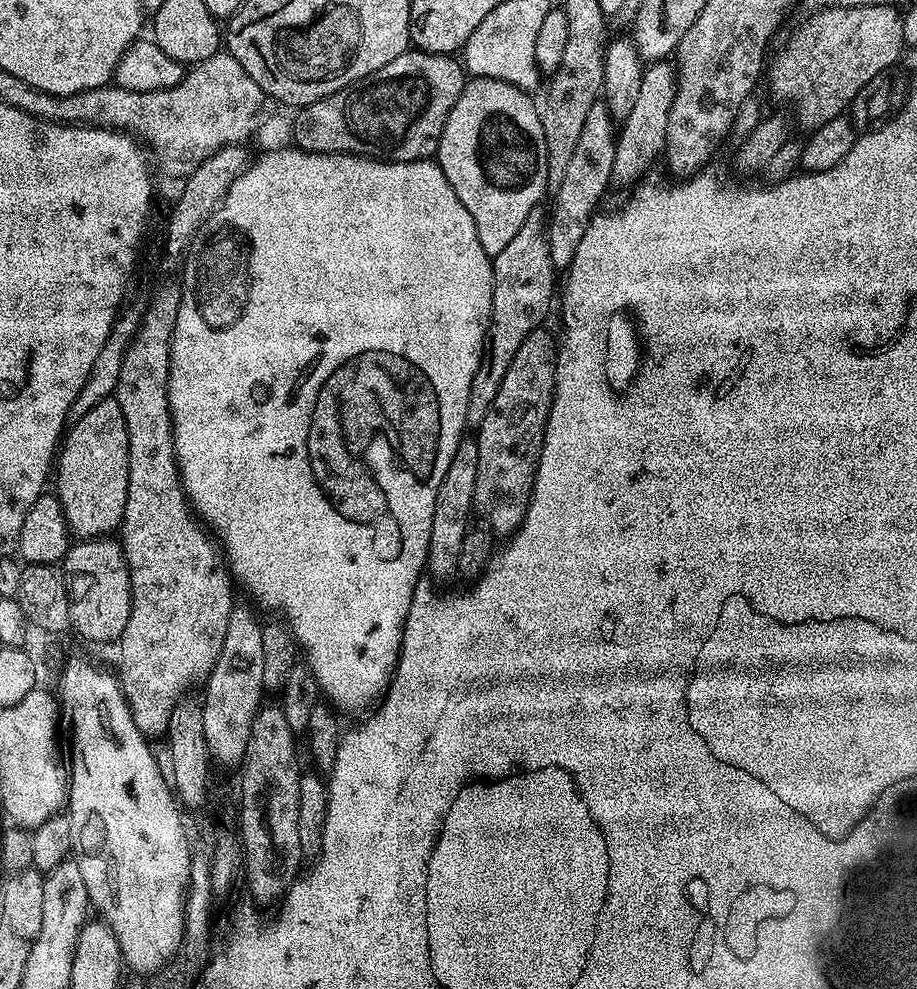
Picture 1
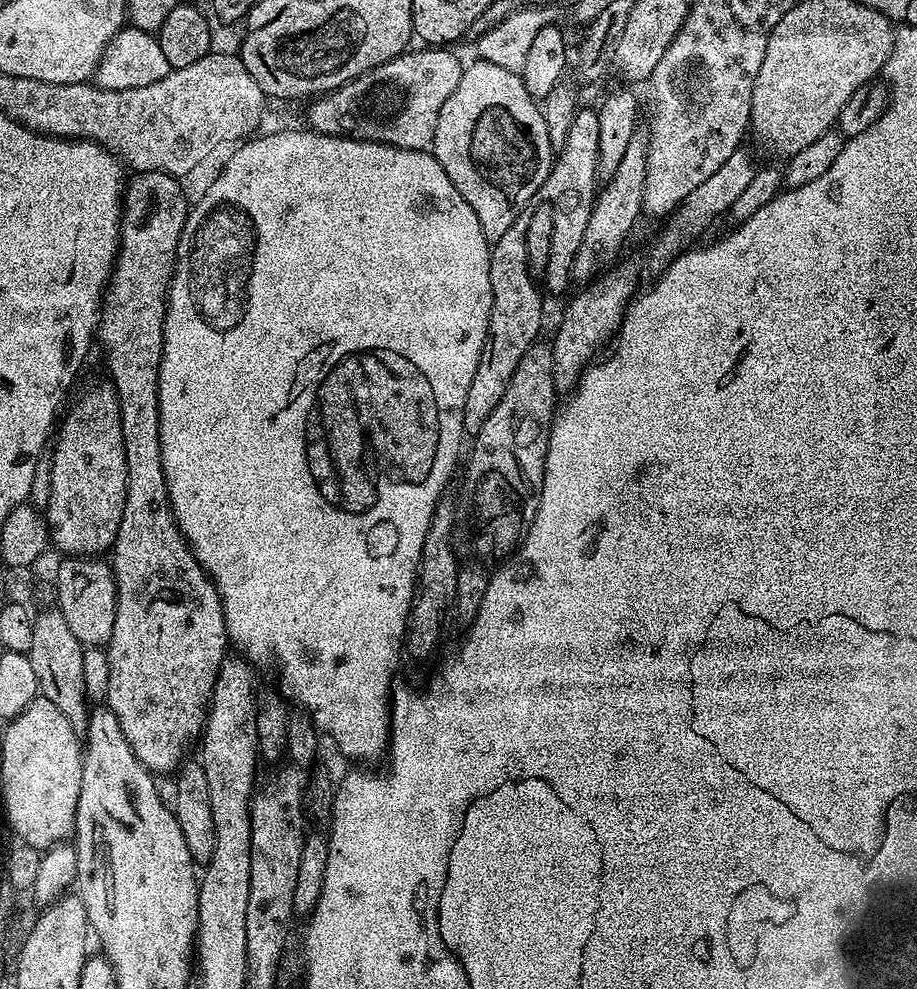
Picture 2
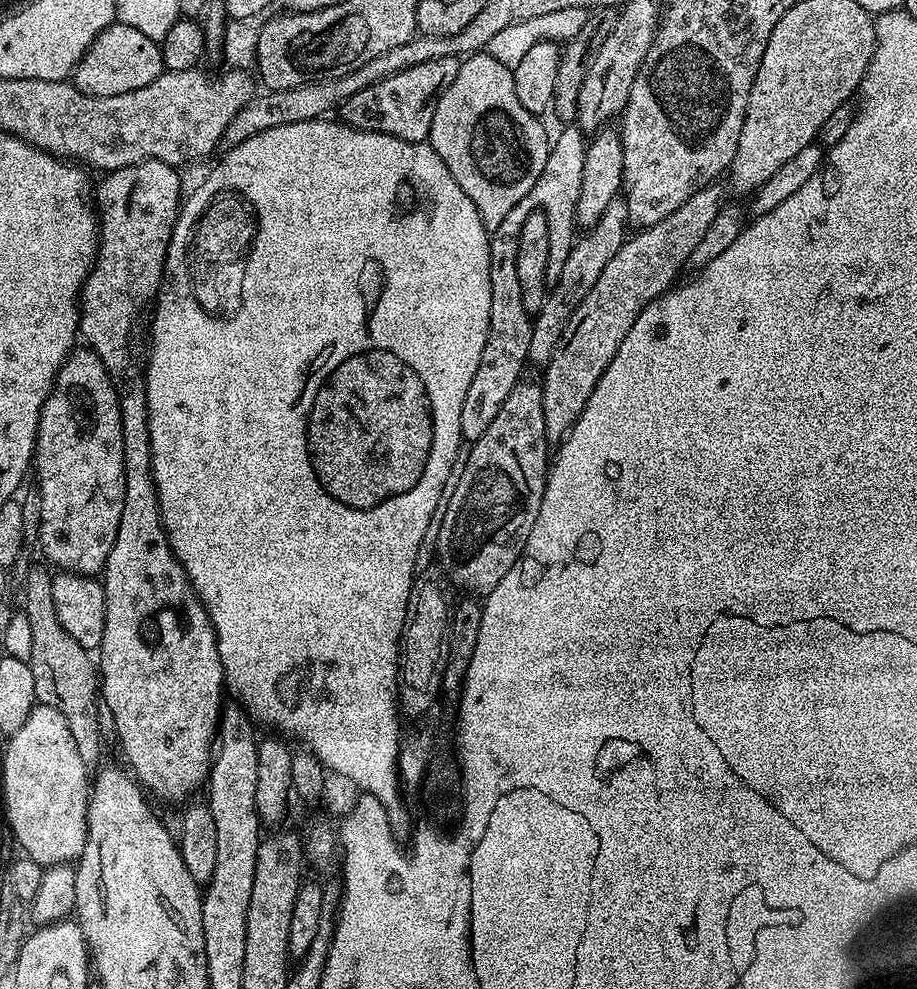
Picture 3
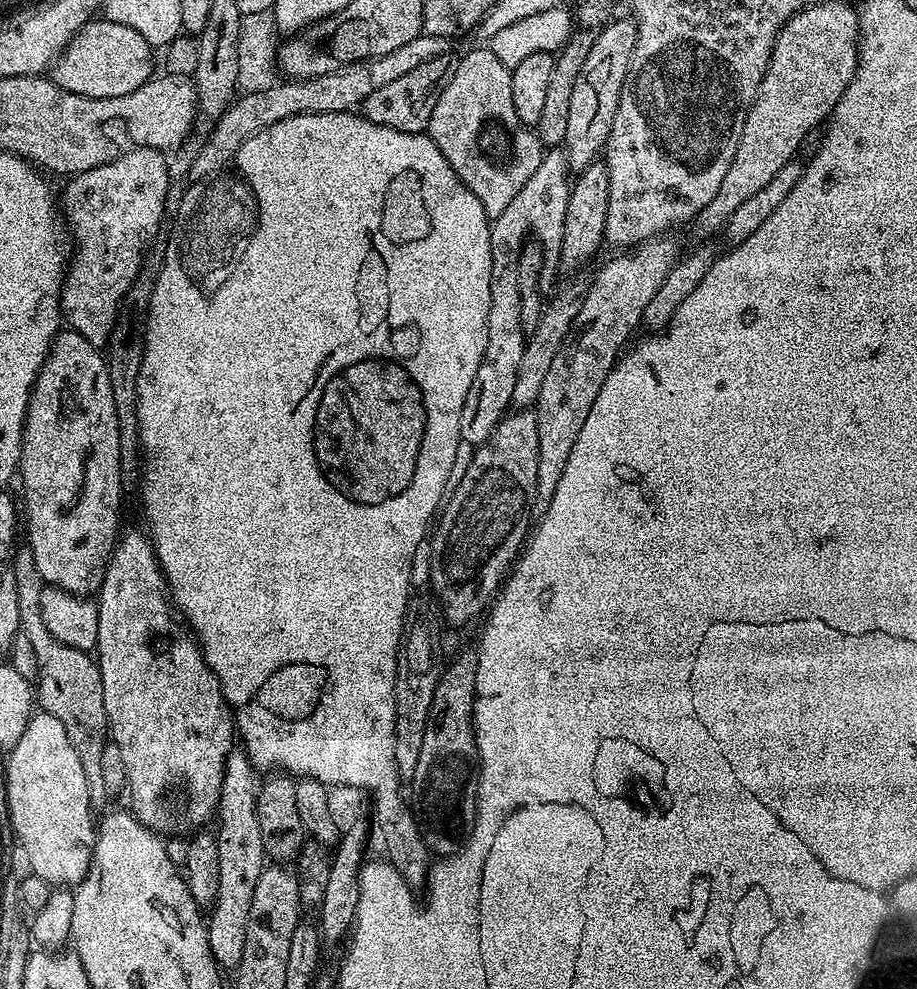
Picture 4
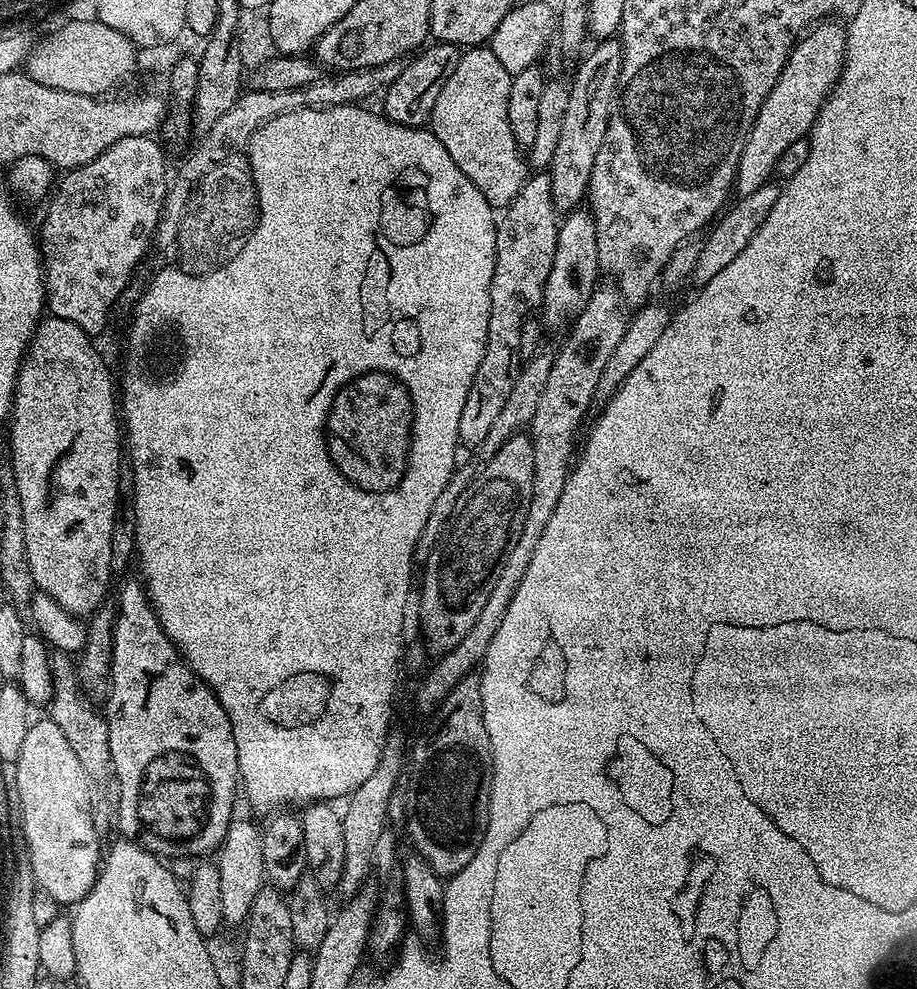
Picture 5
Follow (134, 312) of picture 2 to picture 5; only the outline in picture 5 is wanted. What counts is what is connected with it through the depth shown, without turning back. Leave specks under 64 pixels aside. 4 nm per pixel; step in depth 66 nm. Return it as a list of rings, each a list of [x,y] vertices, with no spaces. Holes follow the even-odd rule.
[[[152,136],[122,138],[98,154],[98,158],[86,162],[80,168],[65,171],[47,201],[48,213],[44,216],[44,225],[38,228],[47,311],[66,322],[74,322],[74,326],[93,338],[99,337],[99,332],[107,326],[108,315],[111,312],[113,314],[117,307],[123,288],[137,271],[136,263],[143,258],[144,250],[148,244],[150,246],[150,237],[160,223],[164,197],[170,187],[163,150],[161,141]],[[125,579],[123,583],[124,585],[120,588],[120,597],[114,600],[114,605],[116,607],[116,621],[114,622],[113,628],[113,638],[112,638],[112,678],[108,685],[108,695],[106,697],[106,705],[108,704],[108,708],[106,707],[106,719],[108,722],[108,733],[110,734],[110,758],[112,759],[112,776],[114,777],[114,788],[120,791],[120,804],[115,805],[114,812],[118,817],[118,828],[120,828],[125,837],[129,840],[135,840],[136,843],[140,844],[145,848],[147,852],[153,852],[155,856],[161,858],[169,858],[168,856],[196,856],[195,858],[204,858],[209,854],[207,852],[215,853],[217,849],[219,849],[221,842],[226,838],[226,830],[230,826],[230,822],[232,821],[234,815],[234,809],[232,809],[232,802],[236,798],[236,792],[238,796],[238,762],[236,759],[238,758],[238,746],[234,746],[234,730],[230,726],[230,718],[226,714],[226,710],[222,706],[222,702],[218,702],[218,698],[214,693],[210,690],[210,686],[204,683],[203,680],[200,679],[199,676],[196,675],[196,672],[193,668],[189,666],[189,664],[184,663],[183,656],[180,655],[180,651],[176,649],[175,642],[164,633],[164,628],[160,625],[160,620],[156,617],[156,612],[152,609],[151,601],[148,598],[146,593],[146,588],[143,583],[139,579],[136,580],[128,580]]]

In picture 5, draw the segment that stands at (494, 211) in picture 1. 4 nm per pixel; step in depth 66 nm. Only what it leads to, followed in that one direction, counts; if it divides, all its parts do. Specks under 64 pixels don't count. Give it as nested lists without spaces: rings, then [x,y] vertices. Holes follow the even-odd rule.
[[[472,46],[461,51],[458,67],[454,69],[454,74],[450,74],[446,86],[442,86],[442,91],[438,94],[438,102],[434,102],[434,110],[430,117],[430,130],[446,146],[450,153],[450,158],[458,162],[458,170],[482,190],[482,194],[487,198],[493,209],[503,210],[508,207],[508,203],[517,196],[520,188],[530,175],[529,163],[525,153],[514,138],[514,130],[510,130],[510,82],[512,76],[494,58],[491,47]]]

